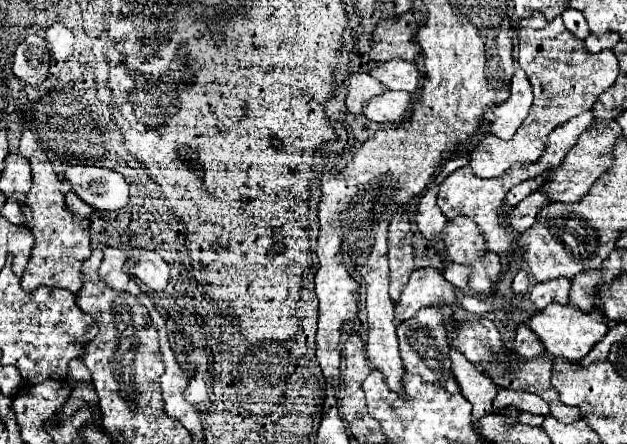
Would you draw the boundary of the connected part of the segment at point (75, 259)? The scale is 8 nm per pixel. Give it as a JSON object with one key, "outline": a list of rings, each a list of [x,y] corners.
{"outline":[[[21,110],[21,120],[23,124],[23,134],[19,142],[19,154],[25,156],[31,162],[31,190],[25,200],[25,206],[31,208],[33,216],[33,226],[31,232],[35,236],[35,246],[31,250],[31,260],[25,270],[25,276],[21,278],[21,288],[25,292],[33,292],[39,286],[51,286],[51,288],[65,288],[77,294],[81,288],[81,262],[89,258],[91,248],[89,248],[89,232],[81,228],[69,210],[65,210],[65,194],[61,192],[61,182],[55,174],[53,162],[47,158],[47,152],[39,148],[33,132],[25,124],[25,112]]]}

